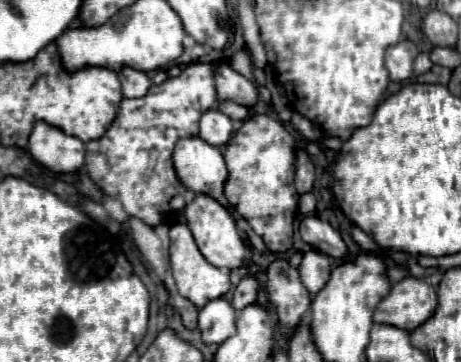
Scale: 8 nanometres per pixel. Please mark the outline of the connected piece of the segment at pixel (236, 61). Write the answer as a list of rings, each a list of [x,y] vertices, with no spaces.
[[[244,50],[236,52],[236,54],[230,58],[230,66],[232,66],[236,72],[240,72],[242,76],[252,78],[252,68],[254,68],[254,64],[252,64],[250,56],[248,56]]]

